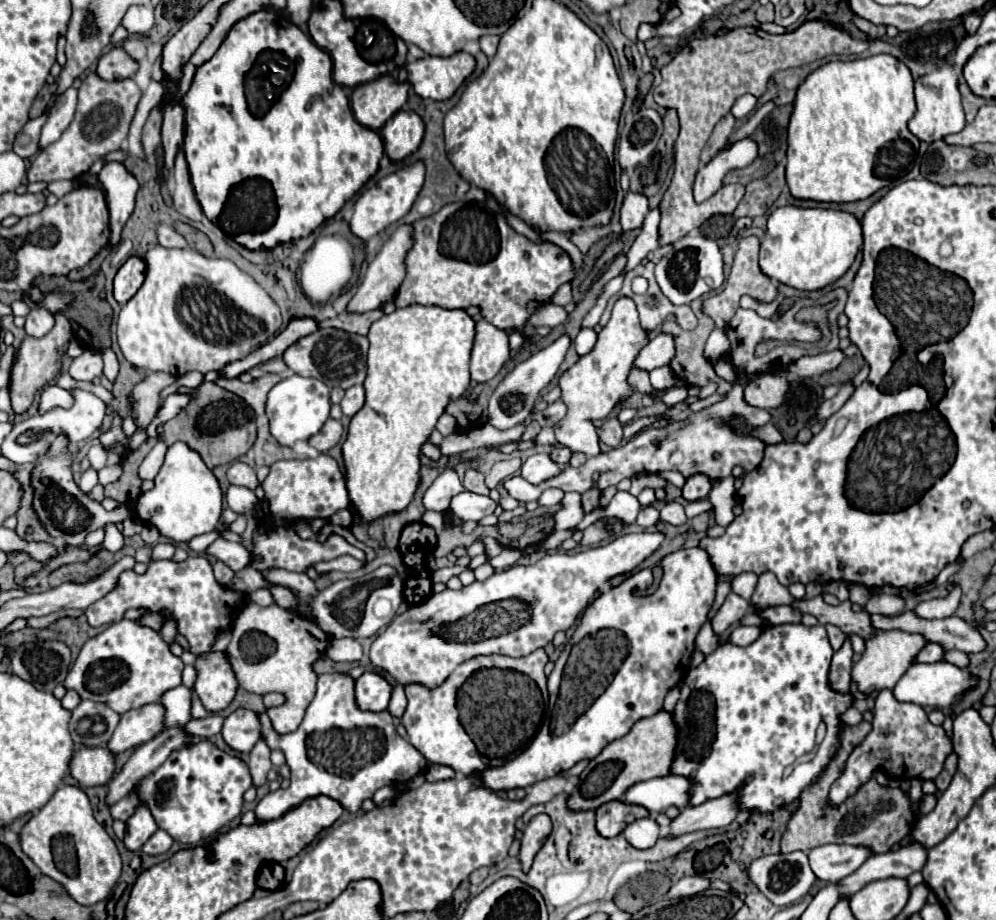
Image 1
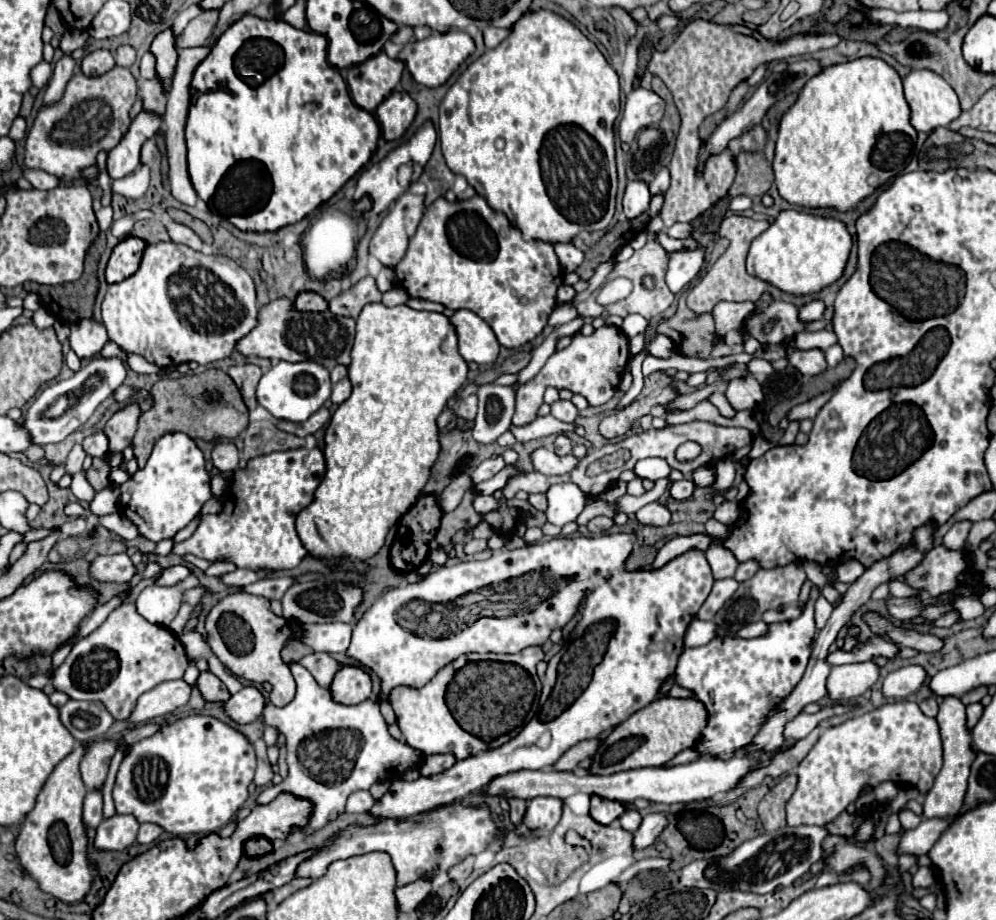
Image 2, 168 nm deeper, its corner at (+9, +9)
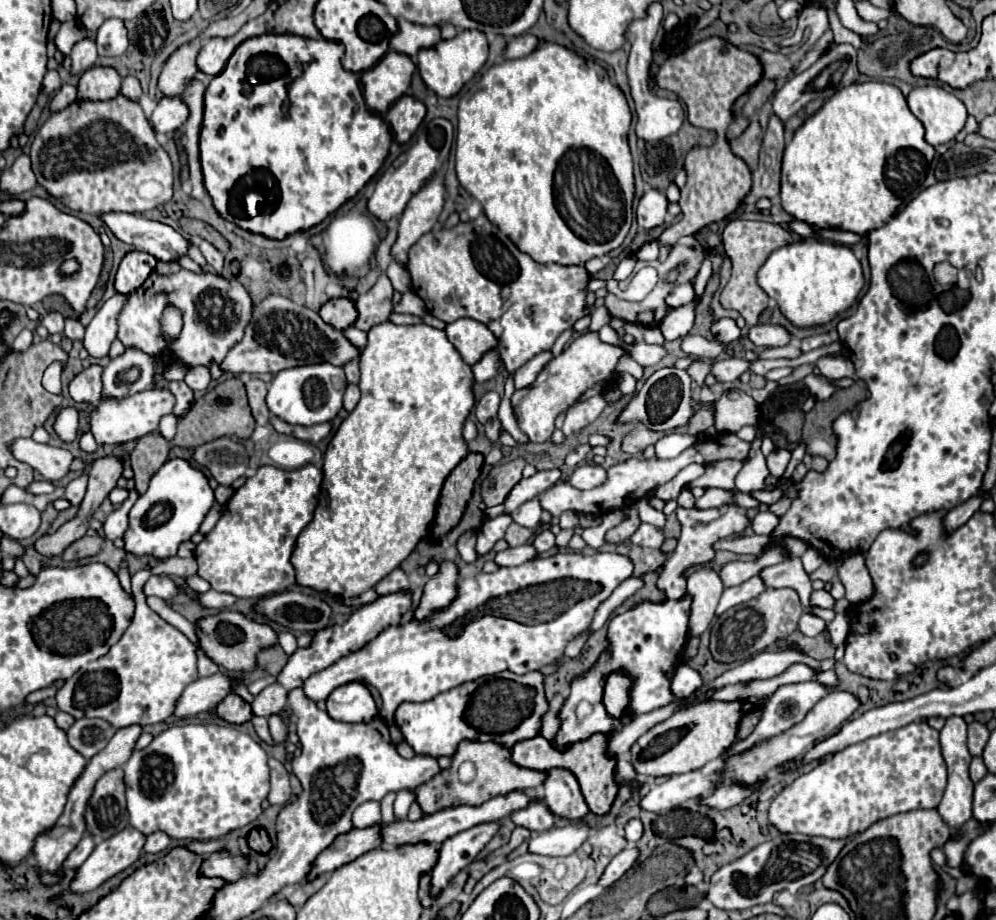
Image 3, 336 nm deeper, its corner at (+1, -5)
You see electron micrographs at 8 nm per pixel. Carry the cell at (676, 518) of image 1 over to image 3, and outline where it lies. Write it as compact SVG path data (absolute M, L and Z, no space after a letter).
M641 524L637 532L631 536L631 544L645 546L645 548L661 548L663 540L665 540L663 528L653 526L653 524Z

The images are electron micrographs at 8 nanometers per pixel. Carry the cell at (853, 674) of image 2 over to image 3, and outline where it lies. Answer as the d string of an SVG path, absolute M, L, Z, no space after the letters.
M845 690L829 692L825 698L821 698L821 700L813 706L813 710L805 716L803 722L795 724L793 728L785 730L783 734L779 734L779 736L775 736L775 738L769 738L769 740L757 744L755 748L747 750L747 752L741 754L741 756L729 758L729 760L725 762L725 770L727 770L729 778L735 780L735 782L745 782L745 784L753 784L753 782L757 782L757 780L765 780L771 770L775 770L777 766L785 764L787 760L793 760L793 758L801 756L813 742L823 740L823 738L831 736L835 730L839 730L839 728L843 726L843 722L847 722L847 720L853 716L853 712L855 712L857 708L859 708L859 698L857 698L855 694L845 692Z

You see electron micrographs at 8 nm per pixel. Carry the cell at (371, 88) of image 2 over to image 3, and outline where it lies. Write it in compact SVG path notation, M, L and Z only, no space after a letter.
M387 52L383 60L361 74L367 106L377 114L385 114L387 108L407 92L413 72L415 64L407 56L399 52Z

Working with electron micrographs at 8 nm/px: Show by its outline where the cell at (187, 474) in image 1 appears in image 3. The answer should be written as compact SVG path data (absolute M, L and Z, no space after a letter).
M183 458L167 460L151 478L147 492L135 500L129 512L129 528L123 536L125 550L135 556L147 554L161 560L175 556L179 544L189 540L199 530L213 504L213 490L207 476L199 468Z

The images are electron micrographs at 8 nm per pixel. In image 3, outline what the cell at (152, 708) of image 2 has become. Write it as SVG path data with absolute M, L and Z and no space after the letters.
M217 672L215 676L207 676L207 678L199 678L193 684L189 684L183 690L183 696L179 696L179 700L175 702L175 718L191 718L197 716L201 712L213 710L229 692L229 684L233 682L233 678Z

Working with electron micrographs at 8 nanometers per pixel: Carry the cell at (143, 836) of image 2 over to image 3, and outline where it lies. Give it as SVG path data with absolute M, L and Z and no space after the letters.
M155 832L155 834L147 836L143 850L149 854L157 854L157 852L163 852L169 846L169 842L171 842L171 838L165 832Z

